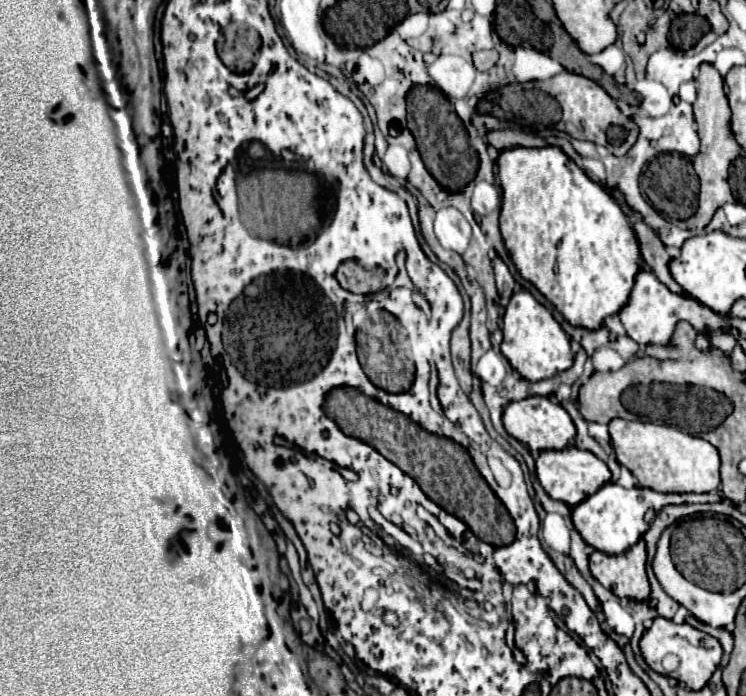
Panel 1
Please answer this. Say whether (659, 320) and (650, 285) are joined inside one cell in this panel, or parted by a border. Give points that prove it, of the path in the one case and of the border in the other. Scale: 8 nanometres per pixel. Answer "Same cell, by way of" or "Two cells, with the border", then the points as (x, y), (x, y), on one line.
Same cell, by way of (655, 302)

